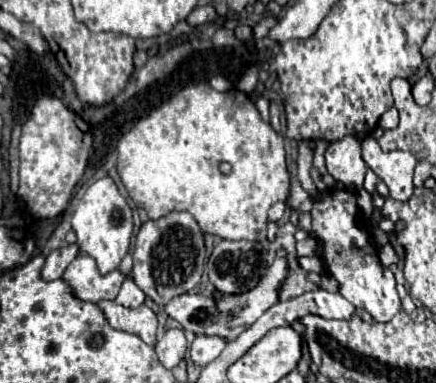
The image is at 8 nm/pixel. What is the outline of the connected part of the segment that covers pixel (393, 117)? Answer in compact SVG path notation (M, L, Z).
M390 108L390 110L386 110L382 116L380 116L378 126L383 129L393 129L399 123L399 113L396 108Z

